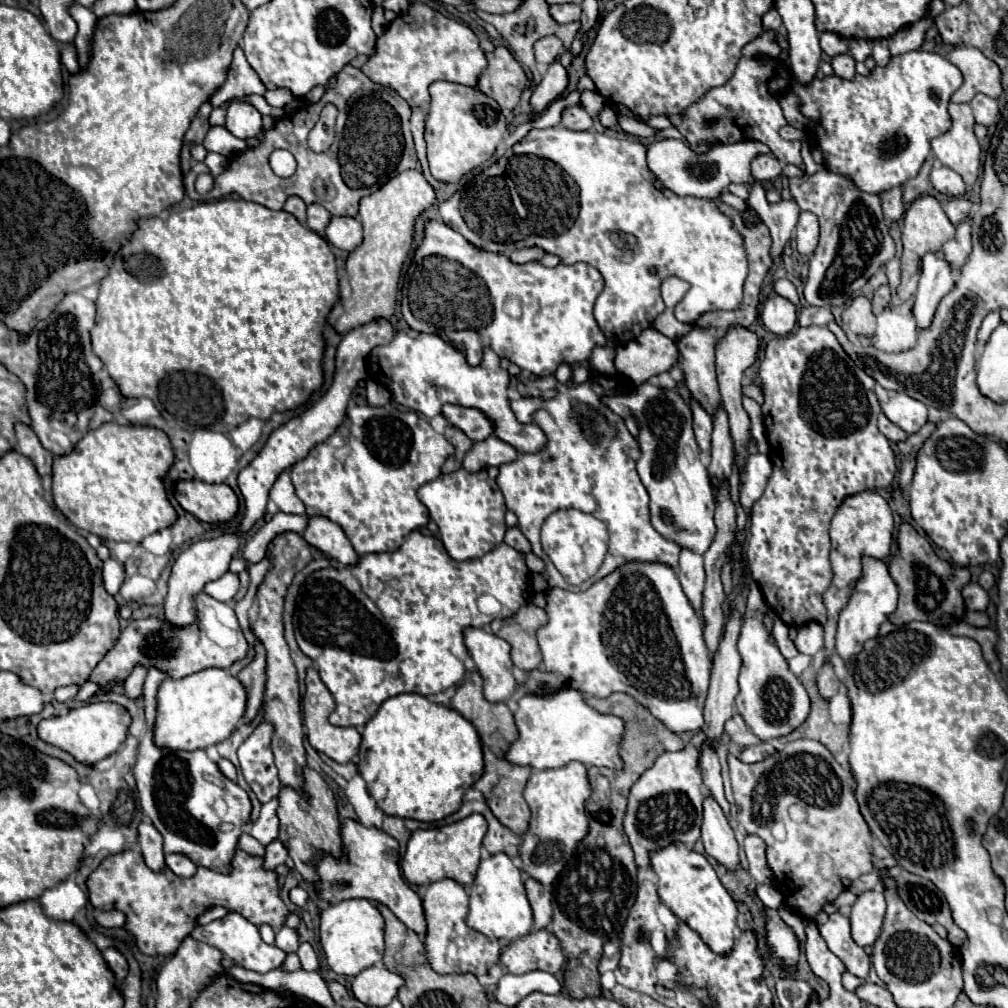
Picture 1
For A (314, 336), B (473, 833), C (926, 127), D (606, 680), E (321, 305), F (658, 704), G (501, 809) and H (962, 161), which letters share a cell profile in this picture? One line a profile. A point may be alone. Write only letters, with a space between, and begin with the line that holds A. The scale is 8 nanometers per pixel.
A E
B
C
D F
G
H

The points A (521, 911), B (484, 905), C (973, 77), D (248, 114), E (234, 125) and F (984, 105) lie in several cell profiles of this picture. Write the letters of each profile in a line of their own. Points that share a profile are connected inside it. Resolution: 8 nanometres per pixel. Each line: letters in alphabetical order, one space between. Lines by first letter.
A B
C
D E
F

